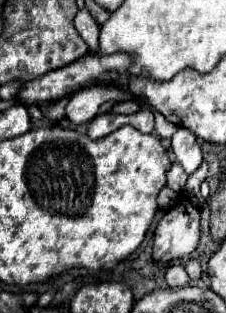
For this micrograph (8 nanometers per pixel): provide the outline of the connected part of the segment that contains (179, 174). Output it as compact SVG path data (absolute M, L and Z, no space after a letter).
M173 163L169 172L167 172L167 186L181 193L185 189L188 179L188 174L183 170L182 166L178 163Z

